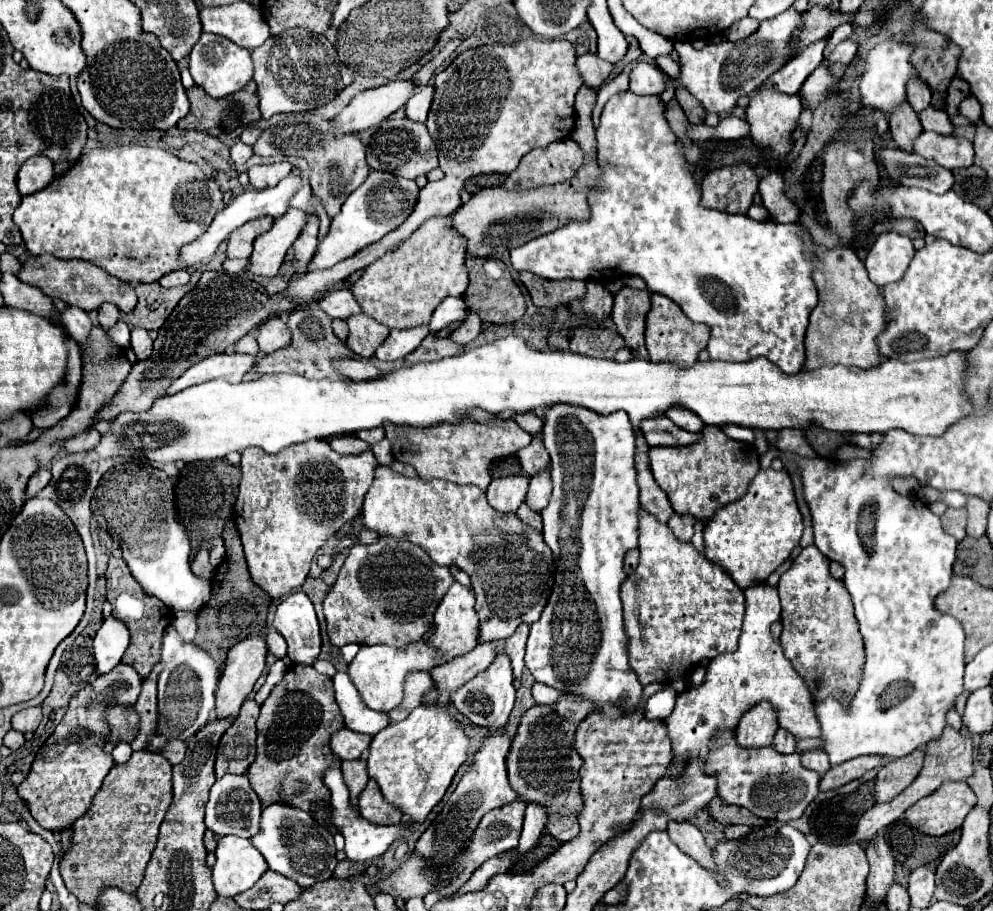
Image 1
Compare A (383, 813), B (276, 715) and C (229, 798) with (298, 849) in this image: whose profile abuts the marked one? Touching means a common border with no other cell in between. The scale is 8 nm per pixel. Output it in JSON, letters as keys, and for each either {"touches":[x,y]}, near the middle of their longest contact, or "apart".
{"A":"apart","B":{"touches":[289,804]},"C":{"touches":[258,823]}}

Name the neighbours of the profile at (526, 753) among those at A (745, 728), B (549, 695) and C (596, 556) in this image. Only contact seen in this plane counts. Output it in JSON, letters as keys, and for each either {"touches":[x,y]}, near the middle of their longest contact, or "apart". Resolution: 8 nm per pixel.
{"A":"apart","B":{"touches":[550,704]},"C":{"touches":[580,698]}}

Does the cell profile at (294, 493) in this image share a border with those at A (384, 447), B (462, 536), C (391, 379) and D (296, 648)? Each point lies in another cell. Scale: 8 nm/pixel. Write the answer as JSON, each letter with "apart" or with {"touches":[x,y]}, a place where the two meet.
{"A":{"touches":[374,457]},"B":{"touches":[367,490]},"C":{"touches":[283,449]},"D":{"touches":[288,593]}}

